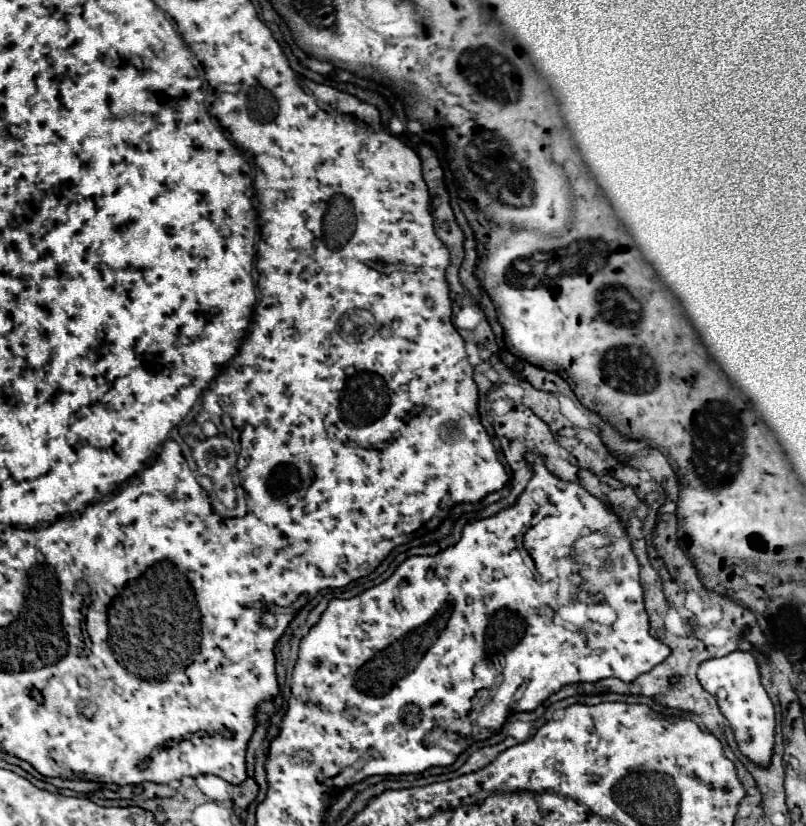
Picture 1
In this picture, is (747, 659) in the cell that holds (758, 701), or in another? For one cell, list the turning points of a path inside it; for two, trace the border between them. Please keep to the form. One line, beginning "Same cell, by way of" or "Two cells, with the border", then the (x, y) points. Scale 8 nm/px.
Same cell, by way of (755, 680)

